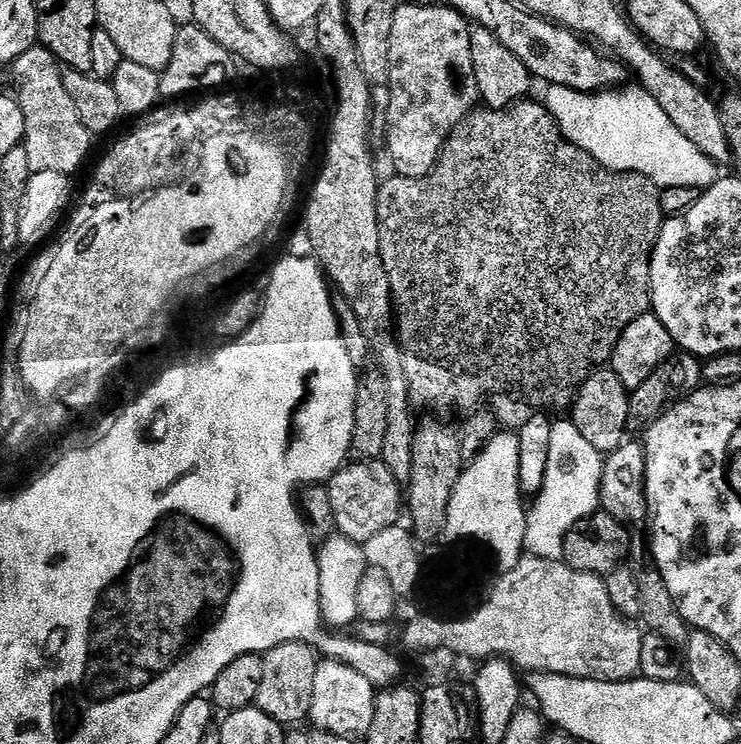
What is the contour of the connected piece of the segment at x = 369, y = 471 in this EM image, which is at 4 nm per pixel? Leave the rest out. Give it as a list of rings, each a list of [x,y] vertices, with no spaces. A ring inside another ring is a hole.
[[[380,459],[345,463],[327,481],[326,487],[334,510],[336,532],[348,540],[355,540],[363,546],[370,538],[374,538],[374,534],[401,523],[402,486]]]

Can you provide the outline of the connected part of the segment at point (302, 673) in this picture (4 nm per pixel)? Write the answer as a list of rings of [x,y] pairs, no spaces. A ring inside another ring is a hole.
[[[301,640],[286,642],[282,646],[274,646],[268,652],[263,653],[264,665],[262,666],[262,683],[258,690],[258,698],[255,707],[262,710],[262,714],[270,714],[278,723],[285,726],[300,726],[303,720],[307,721],[312,714],[314,702],[314,674],[318,674],[318,666],[321,657],[316,649]]]

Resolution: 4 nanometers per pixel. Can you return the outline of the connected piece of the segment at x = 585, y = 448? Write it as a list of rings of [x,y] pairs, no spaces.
[[[560,419],[553,423],[551,429],[550,454],[549,462],[546,465],[545,481],[542,482],[540,492],[537,493],[527,509],[528,521],[524,539],[524,551],[527,555],[547,560],[563,560],[566,534],[575,524],[582,522],[587,516],[593,516],[600,508],[600,483],[604,473],[604,456],[601,452],[594,450],[594,446],[590,446],[590,442],[586,442],[586,438],[582,438],[578,426],[574,426],[571,419]]]

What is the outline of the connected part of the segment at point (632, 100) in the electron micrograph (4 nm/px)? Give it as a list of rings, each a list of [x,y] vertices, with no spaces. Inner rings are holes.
[[[551,85],[547,89],[548,100],[546,107],[555,118],[560,132],[572,144],[577,144],[582,150],[589,152],[600,163],[601,168],[608,168],[611,172],[640,172],[646,178],[656,183],[657,188],[673,188],[674,186],[690,186],[691,188],[706,189],[721,179],[721,169],[670,122],[666,110],[654,102],[654,98],[645,88],[639,86],[621,87],[619,90],[605,90],[602,92],[579,92],[570,90],[566,86]]]

